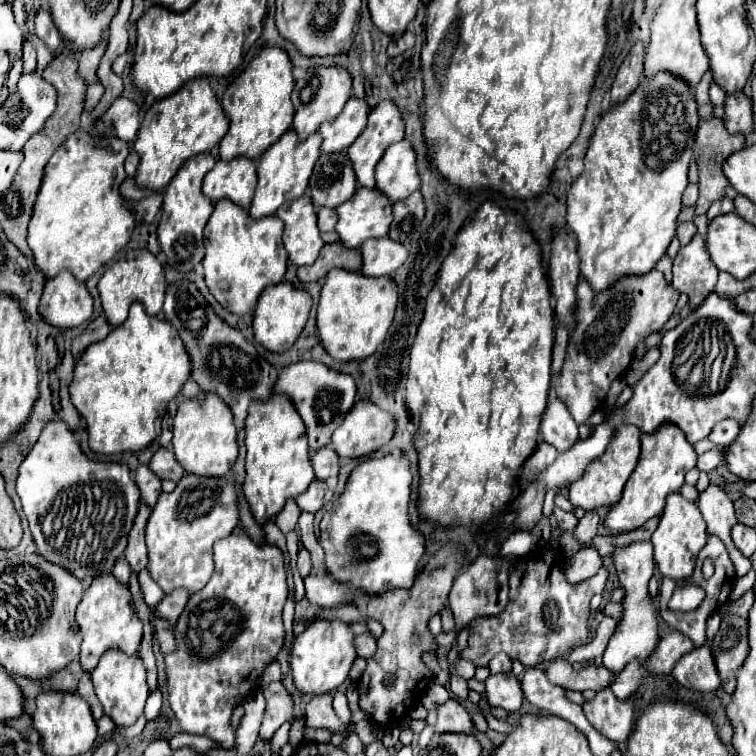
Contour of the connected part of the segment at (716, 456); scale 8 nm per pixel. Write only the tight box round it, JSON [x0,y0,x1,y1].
[698,450,722,472]

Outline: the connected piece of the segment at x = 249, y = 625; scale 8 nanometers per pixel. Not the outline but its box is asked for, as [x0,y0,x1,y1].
[166,532,288,750]

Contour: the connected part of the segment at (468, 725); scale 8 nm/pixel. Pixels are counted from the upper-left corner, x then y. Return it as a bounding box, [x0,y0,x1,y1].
[430,700,474,734]

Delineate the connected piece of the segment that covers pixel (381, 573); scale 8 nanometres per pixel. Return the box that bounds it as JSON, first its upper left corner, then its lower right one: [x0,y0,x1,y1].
[320,454,424,594]

